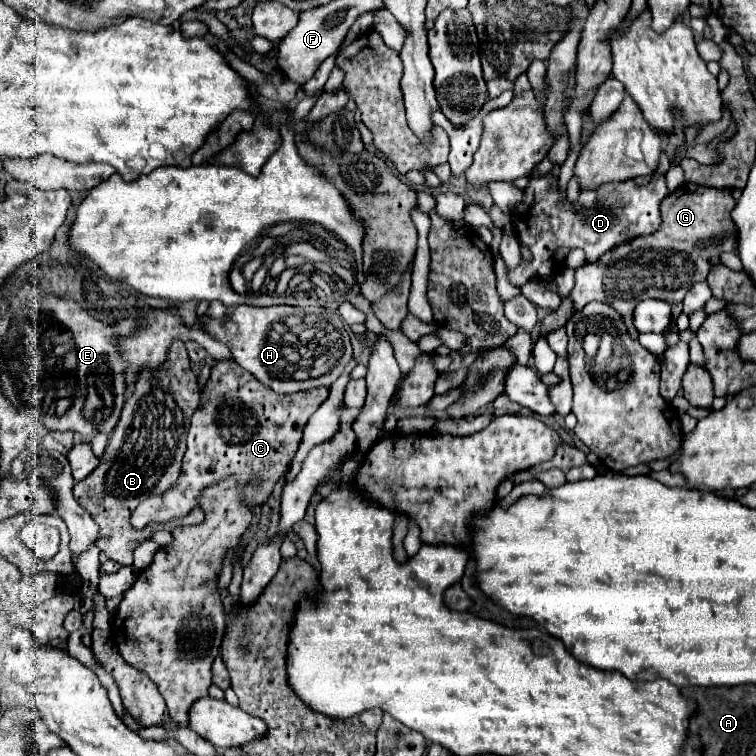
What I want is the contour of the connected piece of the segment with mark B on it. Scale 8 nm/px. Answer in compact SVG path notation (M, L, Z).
M174 340L168 350L168 358L150 372L144 368L138 374L132 394L124 402L120 422L116 424L104 456L98 468L74 486L74 498L100 526L96 546L122 566L132 564L134 548L150 538L154 524L136 530L130 516L138 504L150 496L160 496L172 488L172 480L180 476L182 456L186 448L186 436L190 430L190 418L200 404L200 388L196 376L190 372L188 352L184 342Z

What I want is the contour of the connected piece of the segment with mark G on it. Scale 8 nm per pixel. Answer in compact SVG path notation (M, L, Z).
M682 184L662 200L662 224L656 232L620 244L618 248L600 256L596 262L584 264L576 270L576 286L574 292L568 294L574 312L592 300L606 302L622 316L628 334L634 334L632 312L640 300L656 298L670 304L682 302L694 284L706 280L710 258L736 250L736 230L732 228L728 216L732 206L734 200L728 188Z

